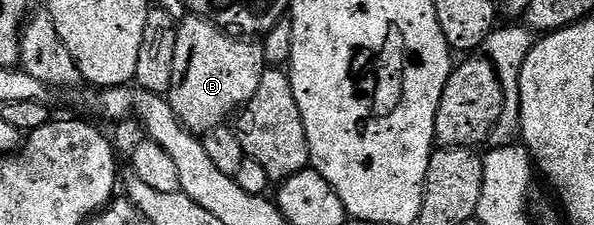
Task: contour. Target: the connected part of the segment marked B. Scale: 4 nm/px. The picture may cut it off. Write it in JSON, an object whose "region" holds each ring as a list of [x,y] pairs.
{"region":[[[188,16],[178,23],[178,27],[177,52],[173,55],[173,80],[169,101],[179,123],[192,134],[202,136],[205,132],[224,125],[236,111],[247,105],[253,92],[257,92],[257,84],[261,84],[261,76],[263,71],[268,69],[268,64],[263,55],[263,47],[258,41],[232,36],[226,29],[205,18]]]}

